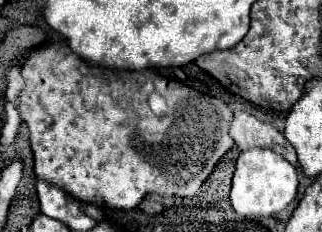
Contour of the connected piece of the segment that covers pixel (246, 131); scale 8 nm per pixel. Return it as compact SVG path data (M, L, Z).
M235 112L233 114L233 122L231 122L231 128L229 128L229 134L235 140L239 150L249 150L249 148L255 148L255 146L271 148L273 152L285 156L293 166L297 166L295 150L285 140L285 136L277 128L273 128L271 124L259 122L249 112Z

